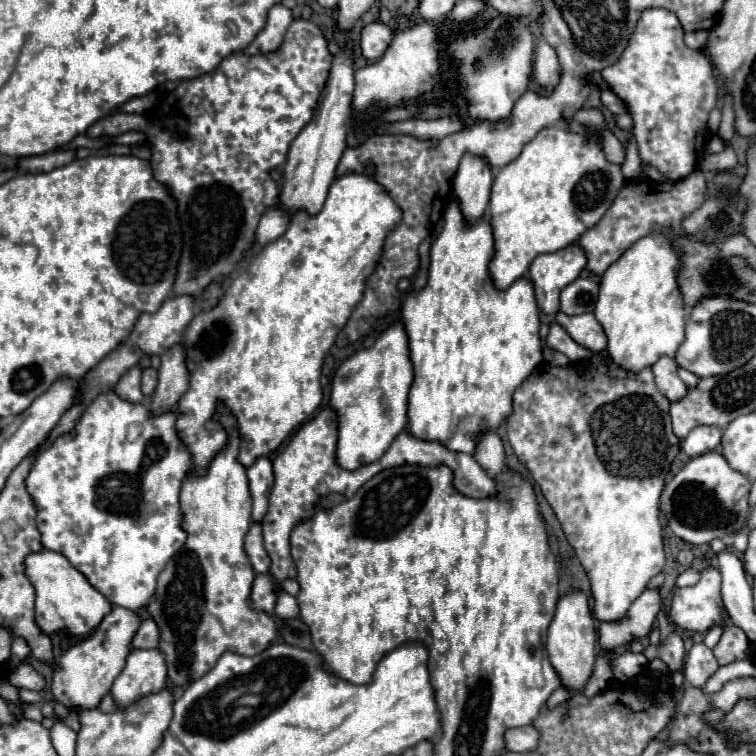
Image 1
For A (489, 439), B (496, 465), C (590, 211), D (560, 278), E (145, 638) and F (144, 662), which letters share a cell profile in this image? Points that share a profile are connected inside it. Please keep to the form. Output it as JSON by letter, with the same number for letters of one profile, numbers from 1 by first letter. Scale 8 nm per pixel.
{"A":1,"B":1,"C":2,"D":3,"E":4,"F":5}

